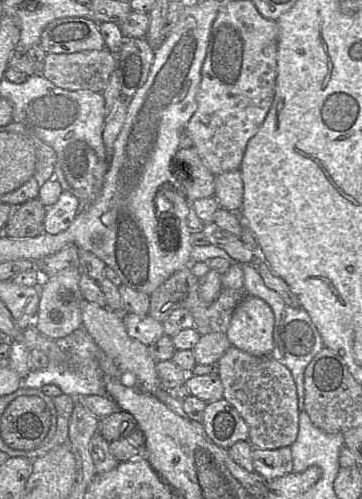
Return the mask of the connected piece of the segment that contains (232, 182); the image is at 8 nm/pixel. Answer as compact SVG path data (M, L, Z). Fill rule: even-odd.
M240 169L224 172L215 177L214 196L221 207L240 212L243 203L244 183Z

